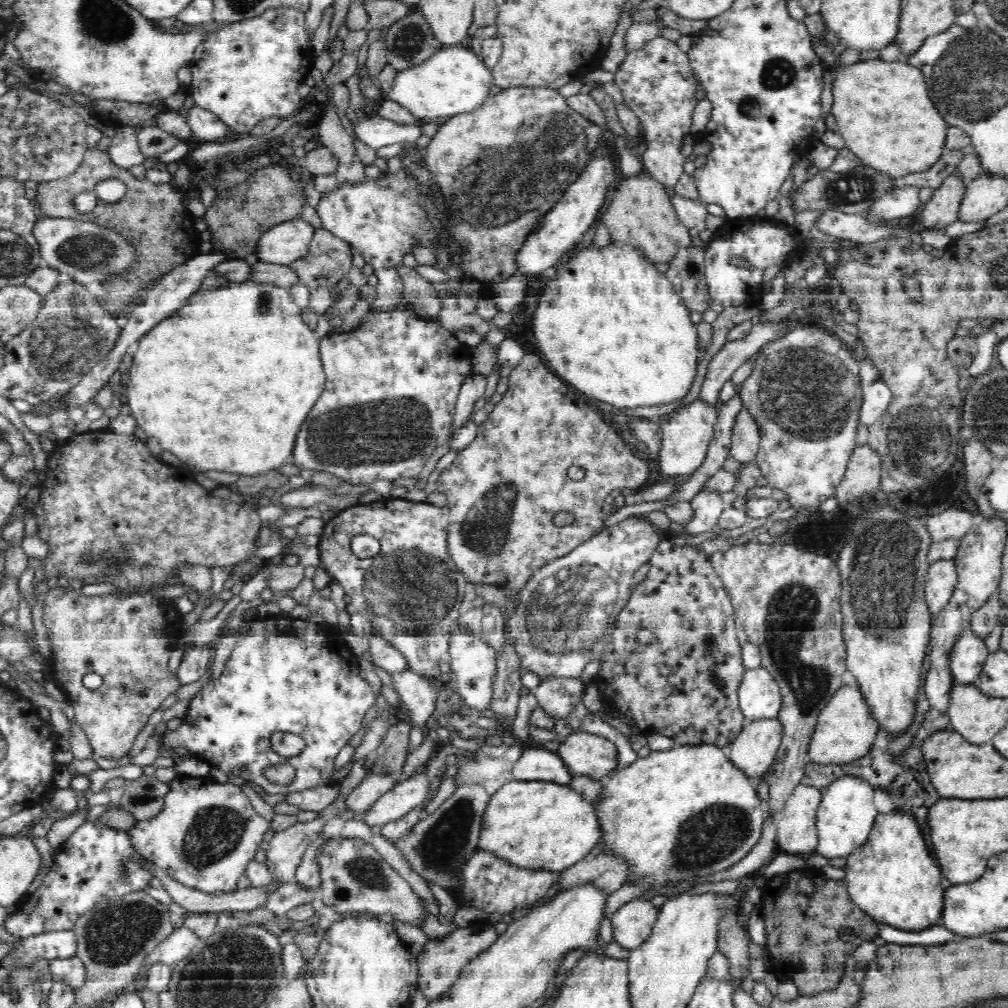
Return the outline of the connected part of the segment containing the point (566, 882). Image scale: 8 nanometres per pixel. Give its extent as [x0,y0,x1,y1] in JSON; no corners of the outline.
[556,854,627,893]

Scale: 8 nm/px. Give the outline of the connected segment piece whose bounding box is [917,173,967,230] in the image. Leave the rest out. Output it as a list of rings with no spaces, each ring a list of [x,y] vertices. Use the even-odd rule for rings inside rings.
[[[958,173],[946,177],[933,191],[931,200],[922,205],[917,214],[919,225],[926,230],[943,230],[957,222],[966,187],[967,184],[959,178]]]

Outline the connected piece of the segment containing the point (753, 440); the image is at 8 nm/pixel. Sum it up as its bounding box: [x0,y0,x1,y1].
[730,408,760,463]

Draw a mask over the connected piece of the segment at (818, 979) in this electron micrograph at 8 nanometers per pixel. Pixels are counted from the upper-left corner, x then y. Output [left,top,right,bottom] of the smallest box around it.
[759,869,878,996]

